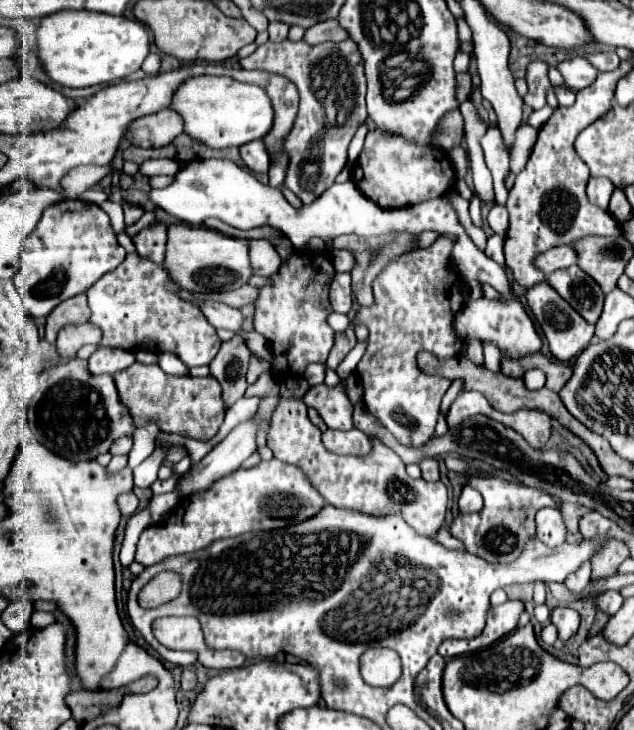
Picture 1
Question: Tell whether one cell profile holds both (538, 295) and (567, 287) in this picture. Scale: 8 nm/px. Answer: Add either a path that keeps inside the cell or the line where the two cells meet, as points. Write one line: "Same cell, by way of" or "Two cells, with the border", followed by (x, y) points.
Two cells, with the border (547, 279), (548, 283), (566, 301), (568, 301), (568, 303), (588, 323), (595, 324)

